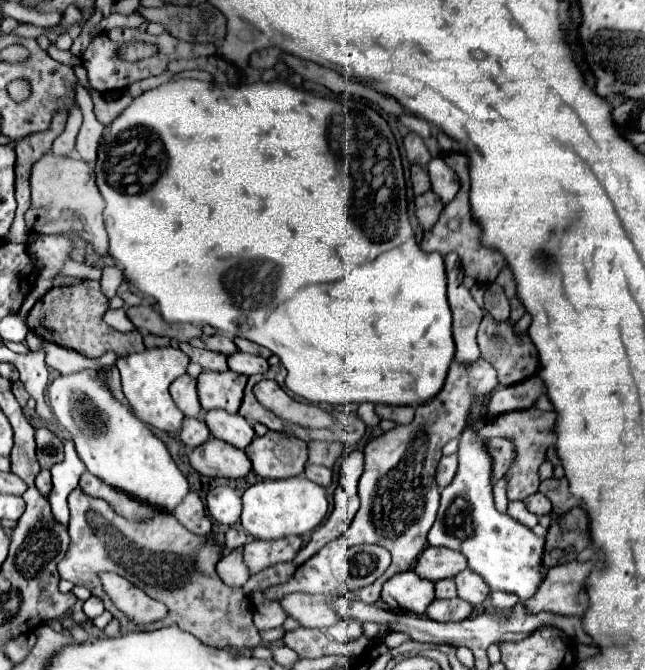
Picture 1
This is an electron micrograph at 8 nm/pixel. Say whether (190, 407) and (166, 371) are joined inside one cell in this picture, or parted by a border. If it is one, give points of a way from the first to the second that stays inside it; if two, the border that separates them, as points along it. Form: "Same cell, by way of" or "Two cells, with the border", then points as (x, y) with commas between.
Two cells, with the border (185, 417), (180, 412), (178, 406), (176, 406), (169, 387), (176, 378), (186, 373)

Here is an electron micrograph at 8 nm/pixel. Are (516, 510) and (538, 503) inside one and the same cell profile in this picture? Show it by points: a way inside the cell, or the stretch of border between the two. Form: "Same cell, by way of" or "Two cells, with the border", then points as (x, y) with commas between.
Two cells, with the border (523, 501), (523, 503), (526, 505), (526, 508), (528, 508), (530, 512), (533, 512), (534, 514), (536, 514), (536, 516), (539, 516), (540, 518)

